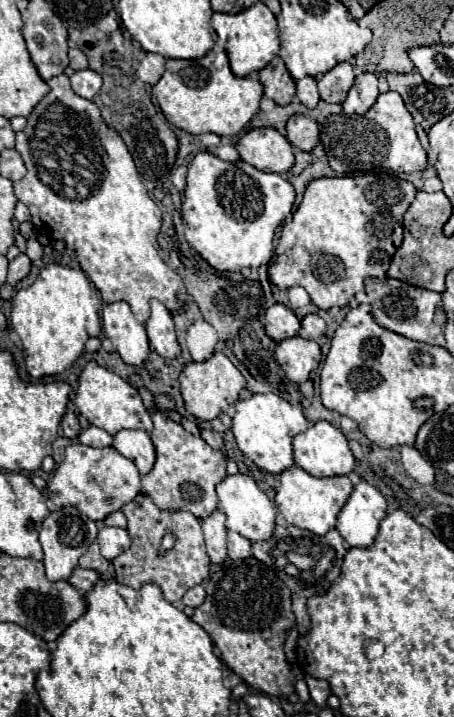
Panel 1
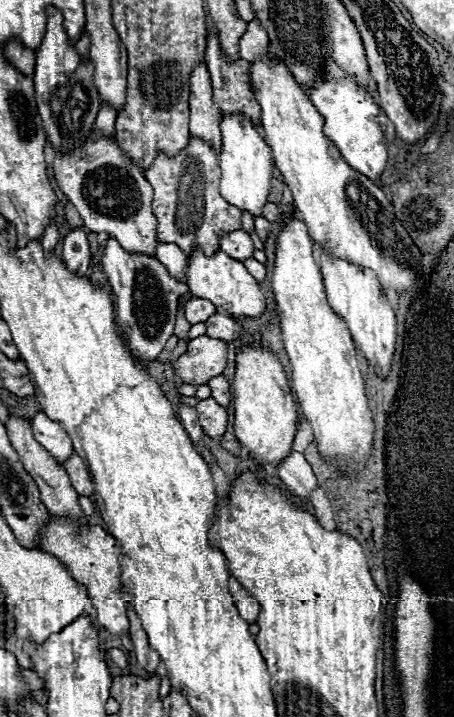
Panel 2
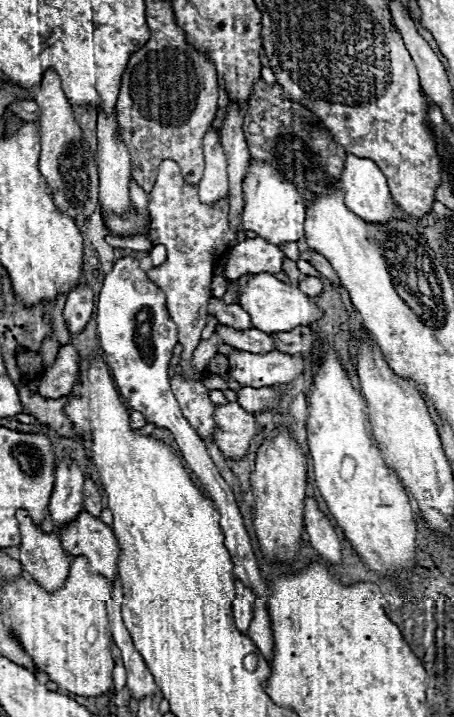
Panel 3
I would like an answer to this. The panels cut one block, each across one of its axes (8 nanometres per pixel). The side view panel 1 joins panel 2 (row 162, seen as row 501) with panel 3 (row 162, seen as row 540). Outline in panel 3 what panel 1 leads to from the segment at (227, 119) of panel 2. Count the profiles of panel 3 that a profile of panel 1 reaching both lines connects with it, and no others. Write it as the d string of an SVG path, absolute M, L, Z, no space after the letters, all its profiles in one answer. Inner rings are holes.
M254 160L250 162L248 174L244 178L244 194L246 194L246 208L242 212L244 230L254 230L258 236L278 246L288 242L298 242L304 236L308 200L302 200L296 186L286 182L268 164L260 164Z

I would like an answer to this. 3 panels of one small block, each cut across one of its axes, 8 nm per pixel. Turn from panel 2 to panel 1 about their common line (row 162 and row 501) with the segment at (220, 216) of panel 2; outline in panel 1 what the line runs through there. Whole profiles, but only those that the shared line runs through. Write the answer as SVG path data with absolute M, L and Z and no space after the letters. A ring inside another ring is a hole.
M152 414L154 432L152 444L156 448L154 468L142 476L142 492L152 498L160 510L186 510L198 520L210 516L218 508L216 484L226 478L226 460L220 450L210 448L202 438L186 432L178 422L164 418L162 414Z

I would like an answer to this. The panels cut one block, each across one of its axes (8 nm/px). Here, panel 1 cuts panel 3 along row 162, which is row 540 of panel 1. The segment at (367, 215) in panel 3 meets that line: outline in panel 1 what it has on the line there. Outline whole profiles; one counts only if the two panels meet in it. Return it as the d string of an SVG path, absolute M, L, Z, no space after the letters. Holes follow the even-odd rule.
M360 482L354 486L354 492L342 512L338 514L336 530L342 538L354 548L370 548L380 530L380 522L386 516L384 496L370 486Z

